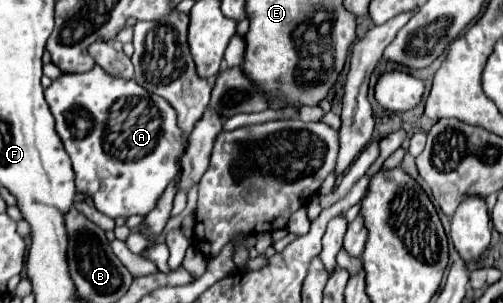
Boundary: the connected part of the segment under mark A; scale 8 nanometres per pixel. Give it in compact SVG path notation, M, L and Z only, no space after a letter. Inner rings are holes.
M98 64L80 74L62 74L46 88L46 102L50 106L52 116L56 118L56 132L68 152L74 168L76 190L88 194L94 200L94 206L110 216L132 216L132 214L148 214L158 204L162 192L180 172L180 156L188 140L178 128L176 112L170 108L166 100L146 92L136 80L124 80L110 76ZM78 110L84 110L88 118L82 118Z

